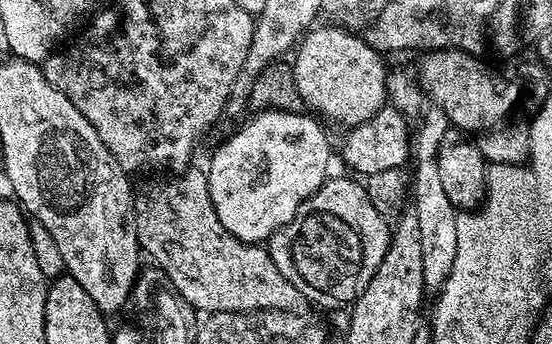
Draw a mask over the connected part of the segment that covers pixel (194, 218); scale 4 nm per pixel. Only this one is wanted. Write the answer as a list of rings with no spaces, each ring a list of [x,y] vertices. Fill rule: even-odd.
[[[189,169],[183,170],[184,173],[180,177],[154,192],[151,197],[141,194],[137,198],[134,226],[139,248],[145,254],[147,252],[166,273],[174,291],[181,294],[201,314],[297,310],[301,306],[299,303],[304,299],[302,293],[284,279],[267,248],[256,243],[240,241],[224,227],[211,201],[206,173],[203,170]]]

